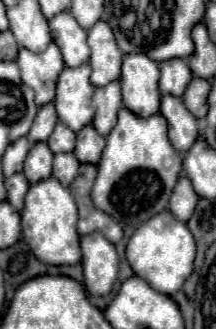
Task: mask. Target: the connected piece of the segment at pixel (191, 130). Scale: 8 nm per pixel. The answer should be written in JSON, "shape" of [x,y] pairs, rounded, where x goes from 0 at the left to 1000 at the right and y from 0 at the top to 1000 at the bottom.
{"shape":[[[764,286],[745,298],[745,347],[773,365],[782,383],[782,432],[819,462],[866,462],[912,407],[912,371],[894,347],[847,322],[838,298],[810,298],[792,286]]]}

